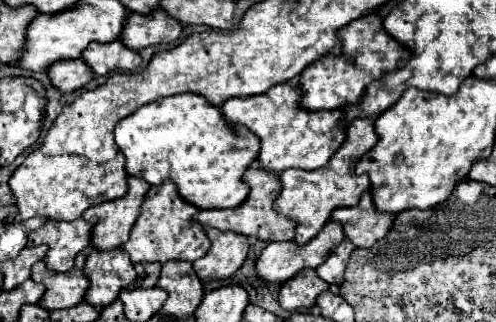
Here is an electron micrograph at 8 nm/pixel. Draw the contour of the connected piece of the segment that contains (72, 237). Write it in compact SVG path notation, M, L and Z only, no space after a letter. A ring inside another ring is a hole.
M84 218L72 222L48 220L40 230L28 236L28 246L48 244L46 264L50 270L70 270L74 268L74 258L78 252L90 246L90 234L94 224Z

